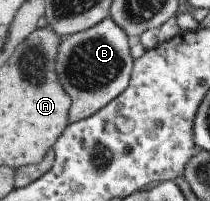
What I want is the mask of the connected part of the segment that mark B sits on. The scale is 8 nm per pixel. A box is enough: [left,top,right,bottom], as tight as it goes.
[55,17,133,124]

